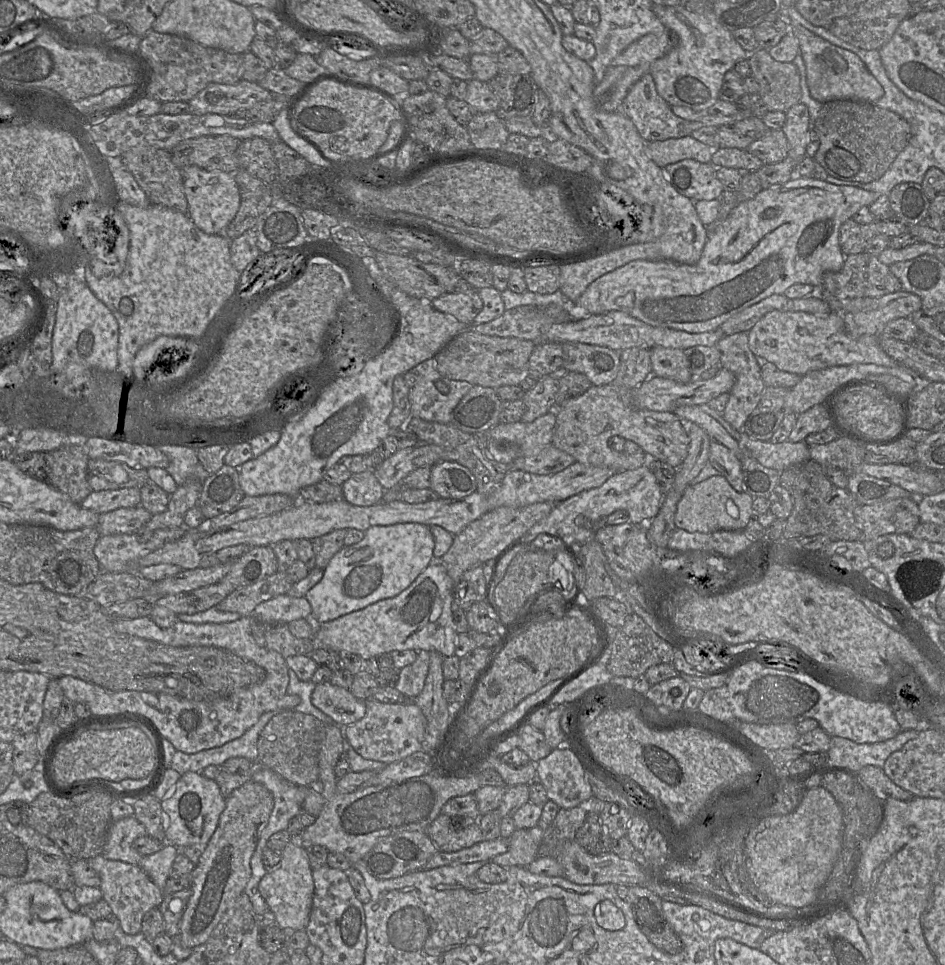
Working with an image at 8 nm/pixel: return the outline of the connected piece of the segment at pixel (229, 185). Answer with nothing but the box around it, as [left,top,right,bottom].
[181,165,240,234]

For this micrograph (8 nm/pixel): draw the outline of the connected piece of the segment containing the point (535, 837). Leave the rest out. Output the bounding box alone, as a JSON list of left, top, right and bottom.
[488,825,543,868]

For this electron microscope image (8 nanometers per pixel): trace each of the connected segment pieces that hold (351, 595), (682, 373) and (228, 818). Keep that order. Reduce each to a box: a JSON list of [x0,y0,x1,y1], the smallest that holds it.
[[286,523,435,639],[651,347,692,383],[179,781,274,946]]

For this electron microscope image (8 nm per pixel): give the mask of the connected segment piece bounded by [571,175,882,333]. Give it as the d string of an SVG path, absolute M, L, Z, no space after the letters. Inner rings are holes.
M795 175L788 182L774 186L771 188L762 189L752 199L741 202L737 205L729 215L722 221L716 222L709 231L708 239L703 248L699 261L695 264L680 264L667 260L633 260L627 264L608 272L593 281L584 293L578 298L573 306L575 309L585 314L604 314L610 311L624 312L650 326L671 328L675 330L686 331L688 333L703 333L718 329L725 321L734 315L740 313L744 309L768 298L773 294L783 294L786 289L794 284L810 284L818 289L821 289L824 274L827 272L838 272L842 269L845 261L845 255L840 247L840 227L848 219L851 219L854 214L863 206L869 207L882 194L877 194L872 191L867 191L853 186L837 186L811 178L803 178ZM771 208L778 210L778 215L775 218L767 219L765 211Z

